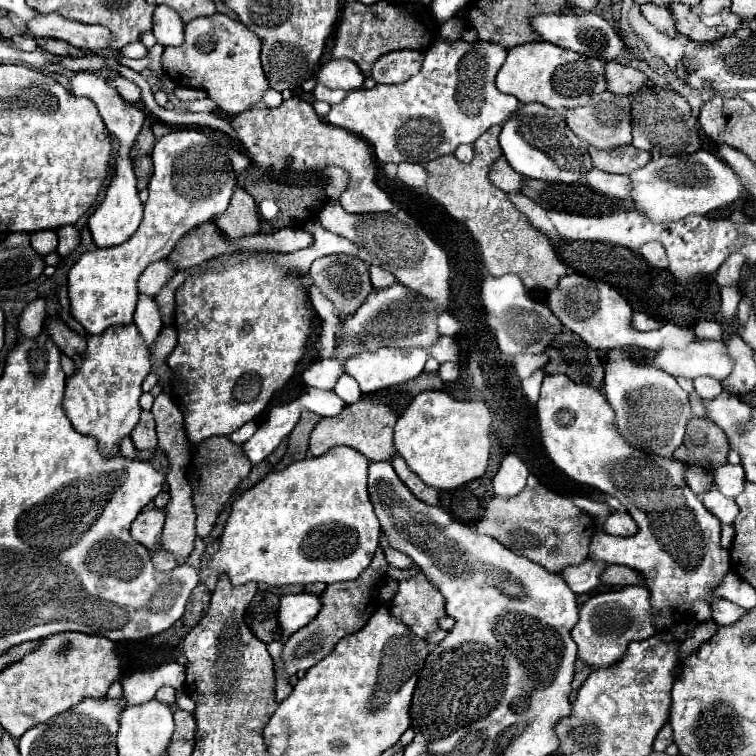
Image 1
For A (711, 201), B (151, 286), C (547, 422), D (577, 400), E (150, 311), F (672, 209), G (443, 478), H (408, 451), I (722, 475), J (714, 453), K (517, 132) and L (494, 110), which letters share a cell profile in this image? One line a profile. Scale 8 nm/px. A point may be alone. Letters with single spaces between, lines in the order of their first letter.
A F
B
C D
E
G H
I
J
K
L

